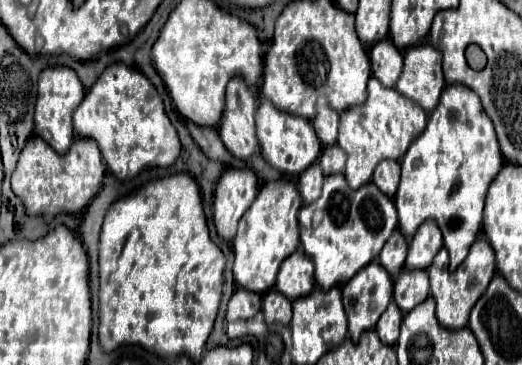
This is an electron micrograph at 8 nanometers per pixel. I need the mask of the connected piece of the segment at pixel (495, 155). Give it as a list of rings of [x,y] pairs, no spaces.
[[[447,84],[437,108],[429,114],[425,132],[401,158],[401,182],[395,194],[401,232],[413,236],[427,218],[435,218],[449,250],[451,268],[457,268],[481,232],[485,192],[501,166],[503,156],[493,122],[485,116],[477,94],[463,84]]]

